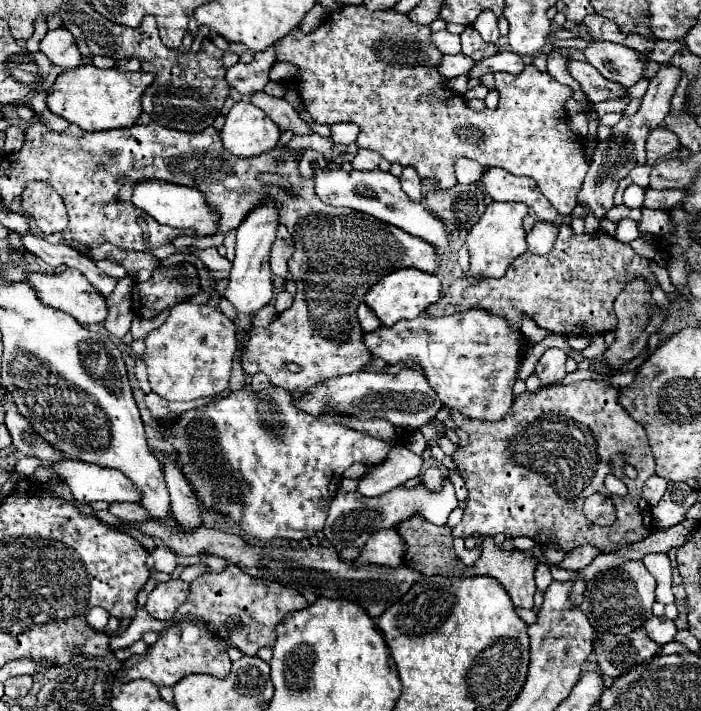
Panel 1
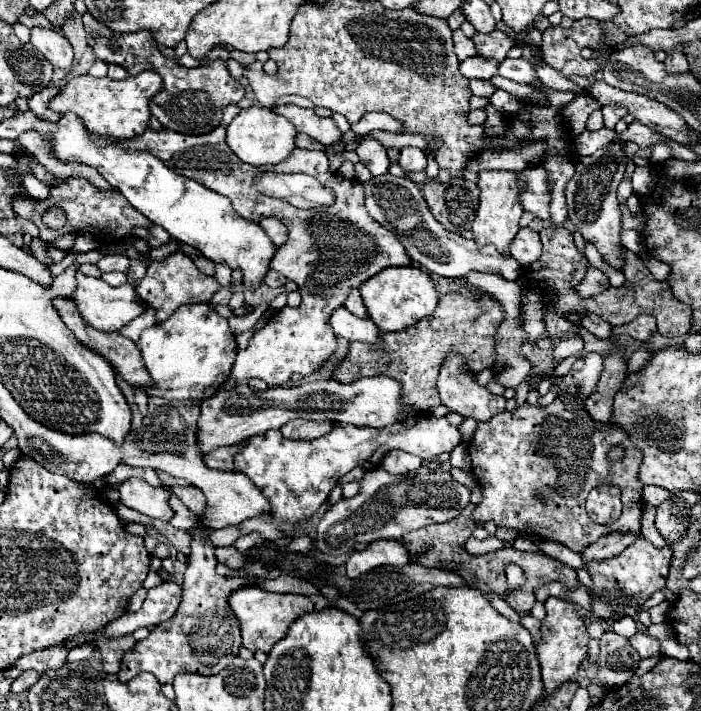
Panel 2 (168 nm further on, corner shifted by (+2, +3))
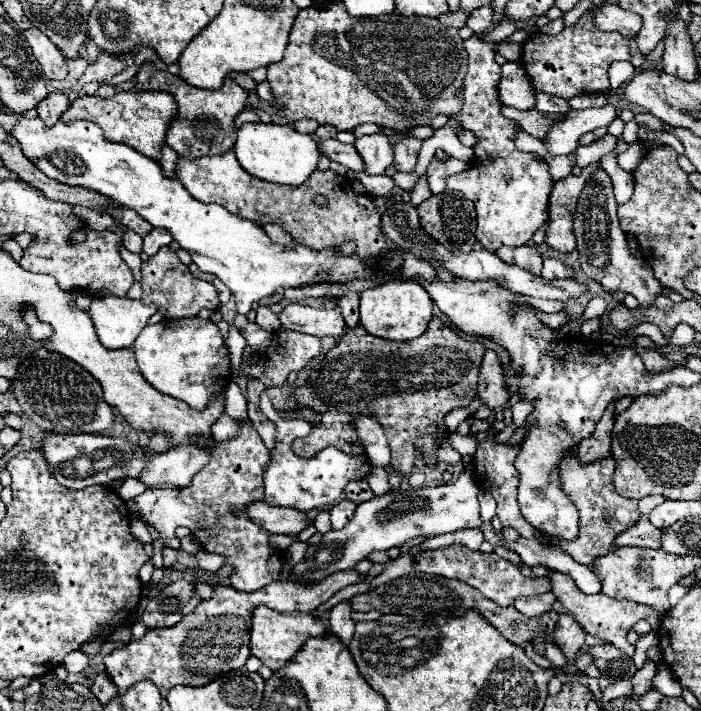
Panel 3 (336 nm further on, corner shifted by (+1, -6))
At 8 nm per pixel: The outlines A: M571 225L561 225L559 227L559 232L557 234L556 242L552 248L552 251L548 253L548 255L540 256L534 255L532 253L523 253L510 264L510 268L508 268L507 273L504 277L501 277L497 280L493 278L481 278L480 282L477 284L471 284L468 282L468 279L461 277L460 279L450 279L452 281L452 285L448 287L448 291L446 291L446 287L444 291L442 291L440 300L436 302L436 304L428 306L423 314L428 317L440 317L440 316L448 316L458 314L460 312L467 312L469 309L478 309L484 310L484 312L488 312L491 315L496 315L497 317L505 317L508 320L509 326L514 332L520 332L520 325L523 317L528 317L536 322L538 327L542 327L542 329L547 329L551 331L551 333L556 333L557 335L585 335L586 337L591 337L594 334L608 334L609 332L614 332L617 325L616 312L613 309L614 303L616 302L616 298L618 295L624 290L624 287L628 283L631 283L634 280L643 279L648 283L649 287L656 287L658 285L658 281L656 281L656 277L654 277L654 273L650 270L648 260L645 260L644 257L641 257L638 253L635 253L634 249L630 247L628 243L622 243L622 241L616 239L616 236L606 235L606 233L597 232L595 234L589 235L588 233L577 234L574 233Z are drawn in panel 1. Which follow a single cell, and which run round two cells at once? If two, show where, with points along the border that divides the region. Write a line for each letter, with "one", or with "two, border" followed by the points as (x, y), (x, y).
A: one

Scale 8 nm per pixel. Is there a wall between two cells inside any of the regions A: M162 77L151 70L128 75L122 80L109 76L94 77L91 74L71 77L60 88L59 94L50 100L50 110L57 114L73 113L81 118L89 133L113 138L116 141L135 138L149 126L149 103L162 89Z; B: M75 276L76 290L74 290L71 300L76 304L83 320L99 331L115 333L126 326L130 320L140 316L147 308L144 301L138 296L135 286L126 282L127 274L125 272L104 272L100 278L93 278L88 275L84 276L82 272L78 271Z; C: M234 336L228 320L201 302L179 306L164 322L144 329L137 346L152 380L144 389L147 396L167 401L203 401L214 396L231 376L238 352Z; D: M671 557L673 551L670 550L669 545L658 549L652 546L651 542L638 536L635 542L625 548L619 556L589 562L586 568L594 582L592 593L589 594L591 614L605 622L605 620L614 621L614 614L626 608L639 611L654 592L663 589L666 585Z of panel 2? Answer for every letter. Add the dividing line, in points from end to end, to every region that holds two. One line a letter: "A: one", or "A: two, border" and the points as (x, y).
A: one
B: two, border (99, 278), (115, 286), (125, 282)
C: one
D: one

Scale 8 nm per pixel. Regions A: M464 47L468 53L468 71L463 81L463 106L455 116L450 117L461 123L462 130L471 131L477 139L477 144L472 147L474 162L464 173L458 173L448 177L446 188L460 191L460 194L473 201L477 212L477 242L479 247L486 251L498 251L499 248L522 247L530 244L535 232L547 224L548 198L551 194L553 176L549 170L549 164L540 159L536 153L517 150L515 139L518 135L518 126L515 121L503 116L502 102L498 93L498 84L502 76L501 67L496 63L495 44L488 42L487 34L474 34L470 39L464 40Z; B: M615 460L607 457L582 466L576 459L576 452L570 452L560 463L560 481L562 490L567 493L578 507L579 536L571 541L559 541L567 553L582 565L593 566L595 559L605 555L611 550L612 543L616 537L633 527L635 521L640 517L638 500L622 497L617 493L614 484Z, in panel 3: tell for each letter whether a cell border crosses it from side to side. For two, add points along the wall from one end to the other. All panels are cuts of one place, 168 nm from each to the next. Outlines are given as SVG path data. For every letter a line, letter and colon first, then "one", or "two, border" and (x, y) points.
A: one
B: one

